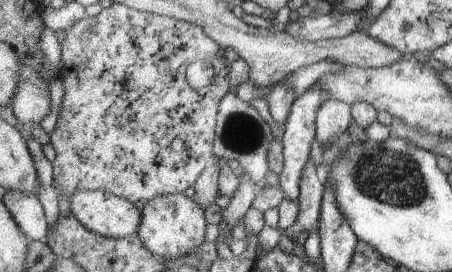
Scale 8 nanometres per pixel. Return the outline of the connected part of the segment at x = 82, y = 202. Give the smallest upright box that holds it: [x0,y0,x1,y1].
[70,189,142,240]

